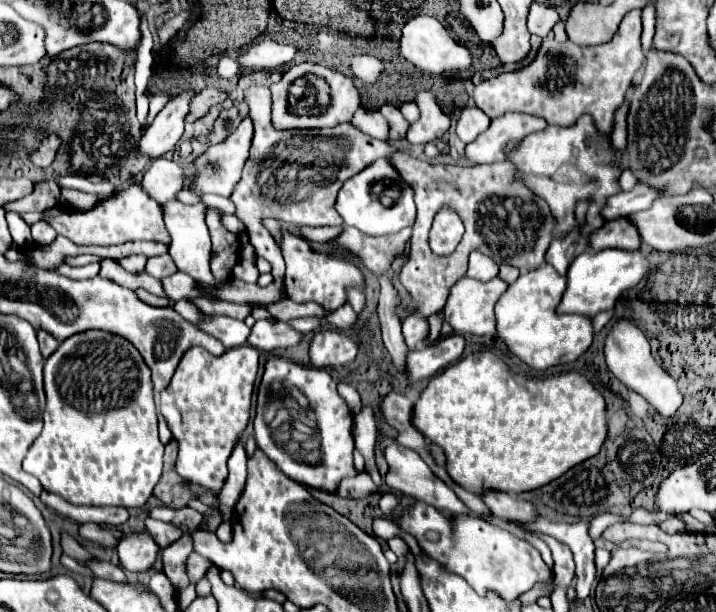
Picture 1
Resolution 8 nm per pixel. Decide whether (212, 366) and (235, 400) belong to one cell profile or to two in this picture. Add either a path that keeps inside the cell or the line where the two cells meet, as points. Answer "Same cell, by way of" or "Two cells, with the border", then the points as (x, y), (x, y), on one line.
Same cell, by way of (225, 379)

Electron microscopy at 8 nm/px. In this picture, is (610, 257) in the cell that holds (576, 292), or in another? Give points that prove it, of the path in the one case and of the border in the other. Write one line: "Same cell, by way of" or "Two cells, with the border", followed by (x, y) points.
Same cell, by way of (579, 286), (592, 281)

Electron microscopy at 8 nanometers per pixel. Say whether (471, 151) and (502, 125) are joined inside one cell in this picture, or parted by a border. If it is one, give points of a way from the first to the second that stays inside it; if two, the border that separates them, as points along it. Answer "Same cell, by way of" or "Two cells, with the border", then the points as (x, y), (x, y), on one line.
Same cell, by way of (493, 141)

